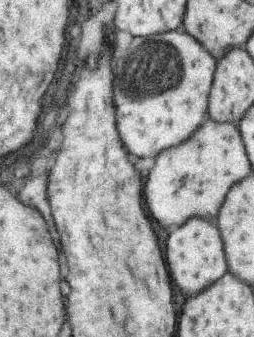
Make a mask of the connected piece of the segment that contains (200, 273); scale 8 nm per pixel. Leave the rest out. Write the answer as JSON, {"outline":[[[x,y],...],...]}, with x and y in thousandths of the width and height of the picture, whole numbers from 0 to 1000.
{"outline":[[[764,644],[713,674],[685,677],[685,688],[669,688],[669,700],[654,712],[654,760],[669,760],[669,795],[685,795],[685,843],[701,843],[701,855],[724,878],[772,878],[780,866],[835,852],[858,828],[870,828],[894,810],[878,718],[862,677],[839,653]]]}

